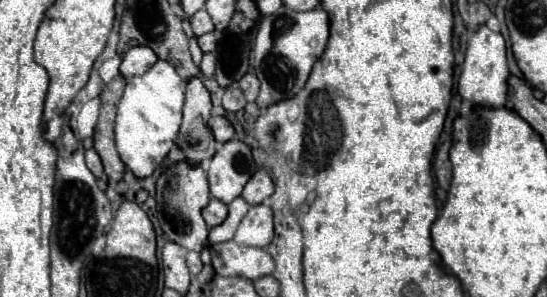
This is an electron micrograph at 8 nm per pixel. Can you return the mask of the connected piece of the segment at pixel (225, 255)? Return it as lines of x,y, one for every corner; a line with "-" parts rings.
234,240
212,244
212,268
218,276
240,276
258,280
274,272
272,256
262,248
240,246

